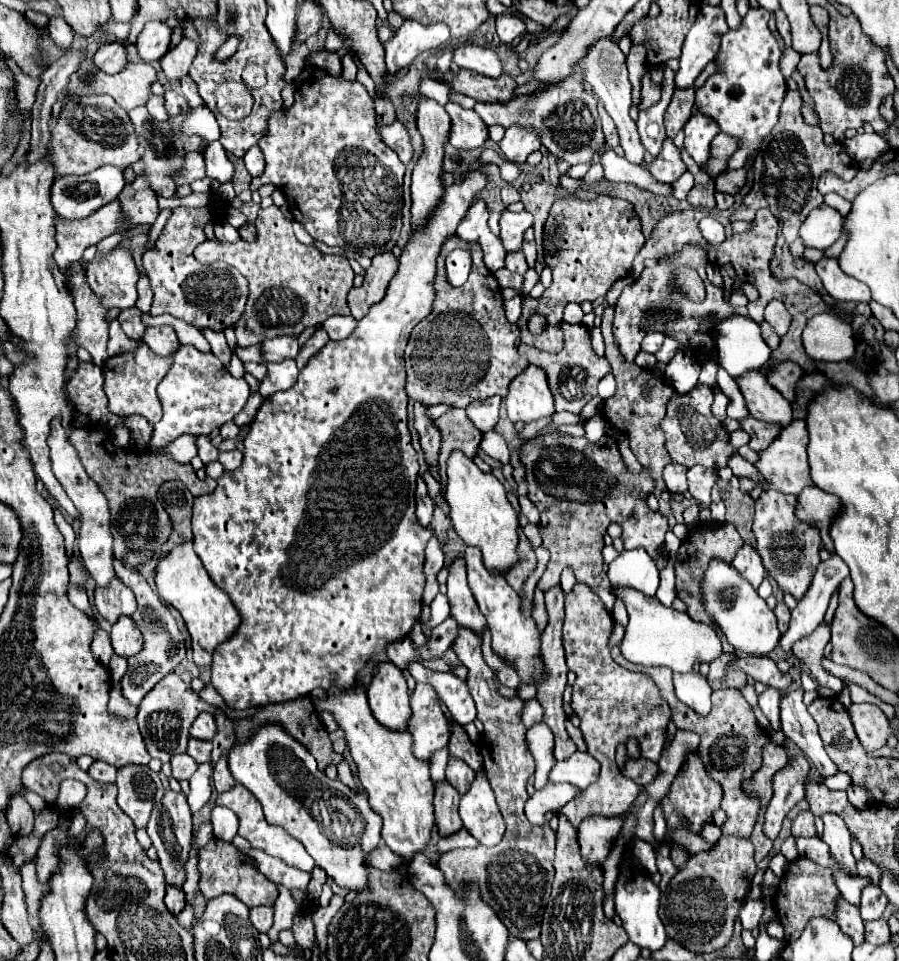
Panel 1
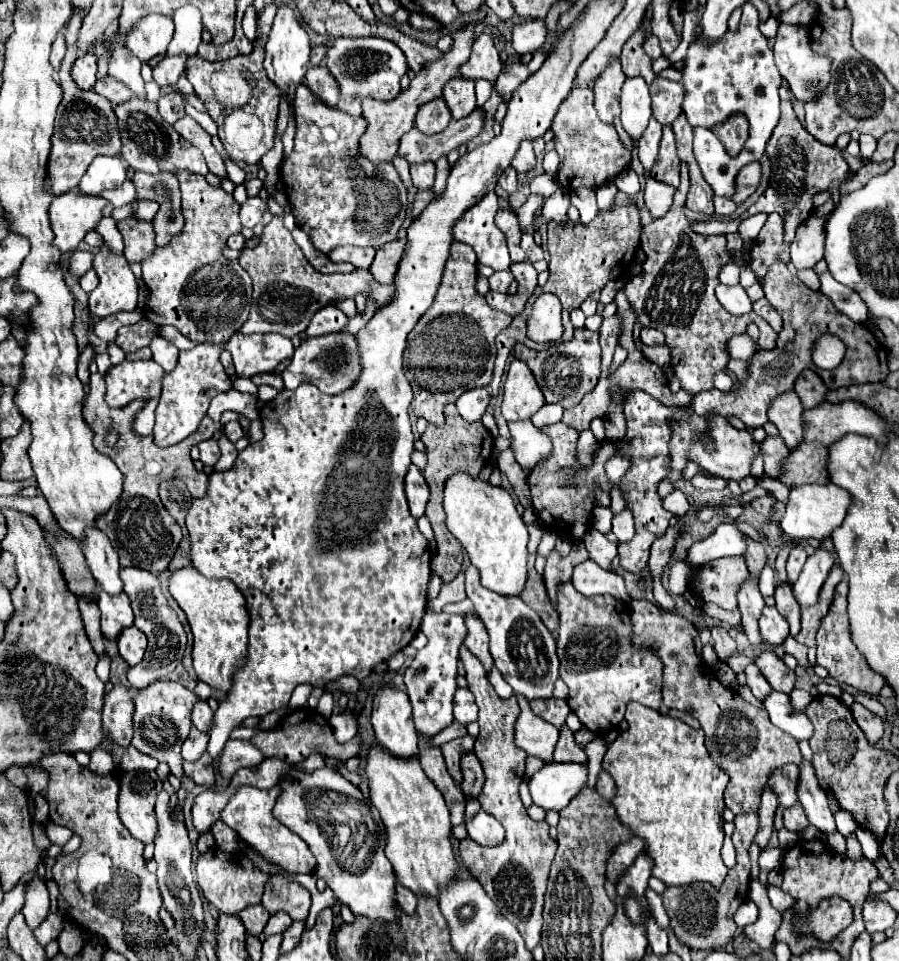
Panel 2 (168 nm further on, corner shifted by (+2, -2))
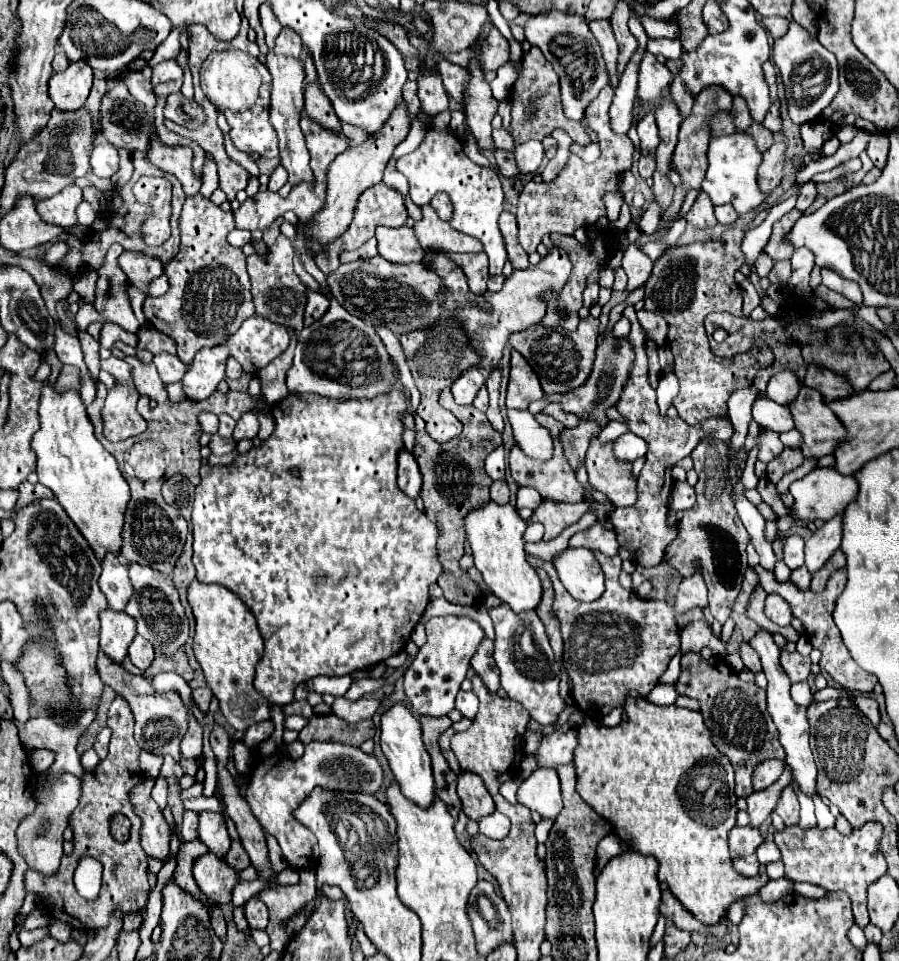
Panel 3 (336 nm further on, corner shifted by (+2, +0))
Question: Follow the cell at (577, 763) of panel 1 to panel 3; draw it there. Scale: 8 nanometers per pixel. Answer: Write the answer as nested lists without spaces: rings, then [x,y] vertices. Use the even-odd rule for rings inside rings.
[[[538,768],[532,772],[530,778],[526,778],[518,790],[518,802],[530,810],[536,810],[540,816],[554,818],[562,808],[562,796],[560,796],[560,778],[556,770],[552,768]]]

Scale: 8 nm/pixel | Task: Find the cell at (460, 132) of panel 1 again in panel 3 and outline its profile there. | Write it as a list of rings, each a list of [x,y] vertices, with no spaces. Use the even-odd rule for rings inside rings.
[[[440,60],[438,70],[440,70],[444,88],[450,94],[450,98],[458,104],[464,104],[464,86],[468,86],[468,70],[460,68],[448,60]]]

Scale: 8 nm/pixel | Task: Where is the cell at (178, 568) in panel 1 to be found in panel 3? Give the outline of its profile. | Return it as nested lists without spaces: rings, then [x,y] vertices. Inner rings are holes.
[[[194,580],[188,588],[188,602],[196,618],[194,656],[204,670],[204,678],[212,694],[220,700],[220,710],[236,730],[270,718],[270,704],[254,686],[254,668],[262,656],[262,636],[250,608],[228,588],[210,586]]]

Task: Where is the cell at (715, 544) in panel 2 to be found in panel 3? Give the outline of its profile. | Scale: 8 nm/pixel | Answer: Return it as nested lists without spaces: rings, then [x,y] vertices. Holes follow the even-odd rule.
[[[752,566],[752,568],[754,568],[754,572],[758,574],[758,580],[760,580],[762,588],[764,588],[766,592],[770,592],[770,594],[772,594],[772,592],[774,592],[774,594],[780,594],[780,596],[790,604],[792,614],[802,620],[810,644],[812,644],[816,650],[822,652],[820,668],[822,668],[824,672],[828,672],[828,674],[830,674],[840,686],[844,686],[846,690],[858,690],[858,692],[862,692],[862,694],[872,694],[874,686],[878,684],[876,676],[864,672],[864,670],[852,660],[848,648],[844,646],[844,642],[842,642],[842,638],[840,638],[840,632],[838,632],[836,624],[834,624],[834,618],[832,618],[834,602],[836,602],[836,598],[840,596],[840,592],[846,588],[846,568],[836,570],[836,572],[830,576],[830,580],[828,580],[828,584],[826,584],[826,590],[824,590],[822,594],[812,594],[810,590],[802,592],[802,590],[798,590],[794,584],[788,584],[788,582],[778,584],[778,582],[774,580],[774,574],[766,572],[762,566]]]

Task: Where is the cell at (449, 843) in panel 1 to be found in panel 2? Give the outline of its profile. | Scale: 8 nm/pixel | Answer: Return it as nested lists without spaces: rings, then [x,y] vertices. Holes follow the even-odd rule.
[[[374,746],[368,752],[366,774],[370,782],[370,802],[380,810],[386,826],[386,858],[392,862],[398,882],[416,896],[430,896],[438,900],[440,888],[458,878],[460,868],[452,852],[450,836],[459,841],[465,839],[468,836],[465,825],[452,829],[444,798],[424,774],[418,758],[400,760],[384,748]]]

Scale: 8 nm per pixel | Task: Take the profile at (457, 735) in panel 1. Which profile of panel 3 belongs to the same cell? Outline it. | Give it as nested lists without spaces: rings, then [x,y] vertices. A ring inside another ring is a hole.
[[[472,772],[458,774],[458,796],[464,806],[464,814],[470,820],[480,820],[494,812],[494,800],[484,788],[484,782],[480,776]]]

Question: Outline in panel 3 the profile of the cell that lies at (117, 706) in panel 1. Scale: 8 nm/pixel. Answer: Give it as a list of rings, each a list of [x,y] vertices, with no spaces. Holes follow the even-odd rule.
[[[120,696],[114,698],[108,710],[108,728],[112,728],[112,740],[110,740],[110,752],[108,756],[94,768],[94,770],[84,770],[82,776],[82,796],[80,804],[76,806],[76,812],[72,812],[72,820],[68,826],[74,832],[74,852],[70,856],[64,856],[60,862],[60,868],[56,876],[44,876],[42,872],[28,870],[24,880],[26,880],[26,892],[36,892],[38,896],[50,896],[54,900],[52,906],[52,918],[64,920],[76,930],[98,930],[106,928],[108,920],[112,918],[112,912],[120,908],[122,914],[128,912],[144,912],[144,906],[148,902],[150,894],[150,884],[148,884],[148,862],[146,862],[146,852],[140,846],[140,818],[134,814],[130,802],[128,802],[128,792],[142,780],[142,772],[138,766],[138,754],[140,748],[134,740],[132,728],[134,728],[134,716],[128,704],[120,700]],[[114,814],[124,814],[132,822],[130,838],[128,842],[116,842],[110,834],[110,818]],[[82,856],[92,856],[100,860],[104,866],[102,874],[102,890],[96,900],[84,900],[72,882],[74,868]]]

